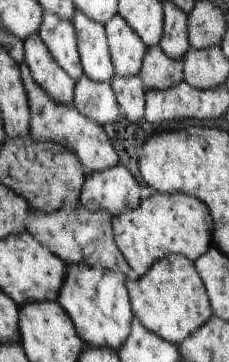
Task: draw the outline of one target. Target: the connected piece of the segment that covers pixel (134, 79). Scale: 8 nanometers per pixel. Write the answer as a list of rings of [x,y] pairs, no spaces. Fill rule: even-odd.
[[[114,74],[111,88],[116,96],[120,112],[130,120],[145,118],[145,95],[147,90],[142,84],[140,76],[118,76]]]

